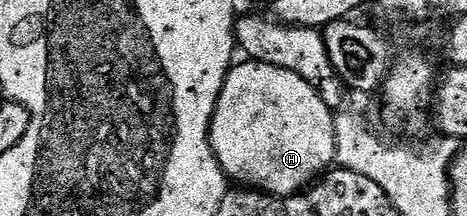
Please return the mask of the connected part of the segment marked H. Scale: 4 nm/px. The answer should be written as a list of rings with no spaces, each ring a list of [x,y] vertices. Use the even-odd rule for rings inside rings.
[[[243,62],[233,66],[222,85],[208,140],[212,142],[220,168],[233,184],[263,191],[266,195],[295,195],[335,164],[336,115],[333,108],[328,107],[316,90],[302,81],[297,73],[272,64]]]

